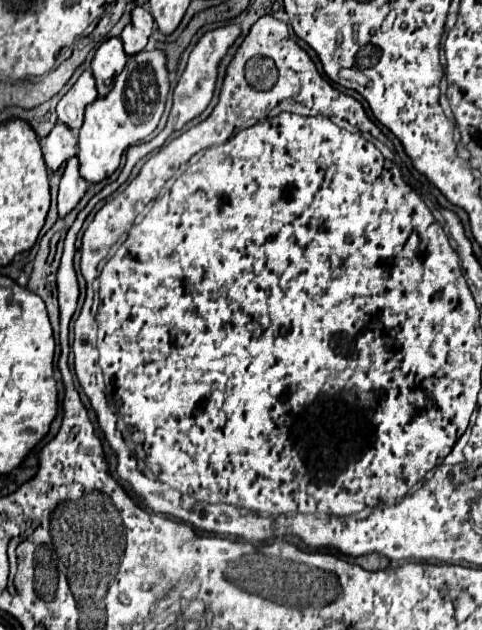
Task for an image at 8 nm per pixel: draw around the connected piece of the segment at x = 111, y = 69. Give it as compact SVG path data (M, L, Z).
M110 37L108 41L104 41L98 47L90 67L94 71L100 95L106 95L110 91L110 85L112 85L114 77L120 75L126 59L128 59L128 55L126 55L126 51L122 47L122 39L120 37Z

